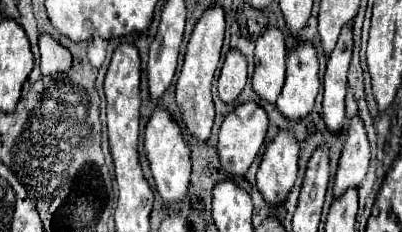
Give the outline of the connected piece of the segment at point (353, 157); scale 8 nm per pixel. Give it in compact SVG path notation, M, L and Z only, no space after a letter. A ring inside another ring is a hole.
M354 115L350 121L350 127L348 127L346 143L344 143L344 149L340 155L338 173L336 173L336 181L334 181L336 197L352 185L356 185L356 187L362 185L366 171L368 171L368 161L370 161L370 145L368 145L366 127L364 127L364 121L360 119L360 115Z

